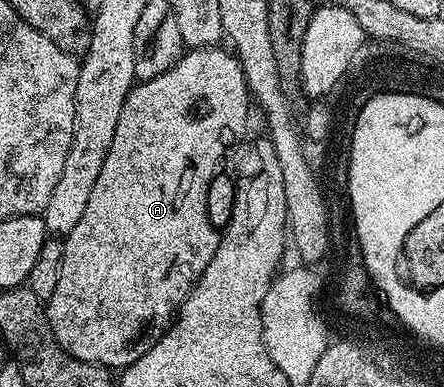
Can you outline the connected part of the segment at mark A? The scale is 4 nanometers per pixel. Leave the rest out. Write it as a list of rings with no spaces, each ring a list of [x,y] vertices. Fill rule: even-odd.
[[[218,45],[188,49],[169,69],[161,72],[161,76],[153,76],[153,80],[144,82],[136,81],[127,93],[127,99],[121,108],[121,117],[117,119],[117,129],[113,132],[113,144],[109,144],[109,152],[105,156],[105,164],[101,164],[97,184],[93,184],[93,192],[89,192],[89,204],[85,204],[85,213],[81,215],[81,220],[77,220],[77,228],[73,228],[62,239],[61,276],[57,280],[57,289],[53,291],[53,296],[45,302],[47,319],[57,344],[61,344],[65,352],[77,356],[77,360],[108,368],[125,368],[141,360],[141,356],[145,356],[145,352],[149,352],[149,348],[153,348],[155,341],[167,331],[179,307],[191,295],[195,281],[202,276],[209,260],[213,260],[217,252],[221,234],[218,229],[215,231],[215,226],[211,223],[211,214],[207,211],[207,193],[211,190],[211,181],[214,180],[219,165],[222,162],[224,165],[229,148],[234,147],[248,133],[247,113],[251,106],[253,110],[253,99],[247,89],[239,59],[230,49],[219,49]]]

